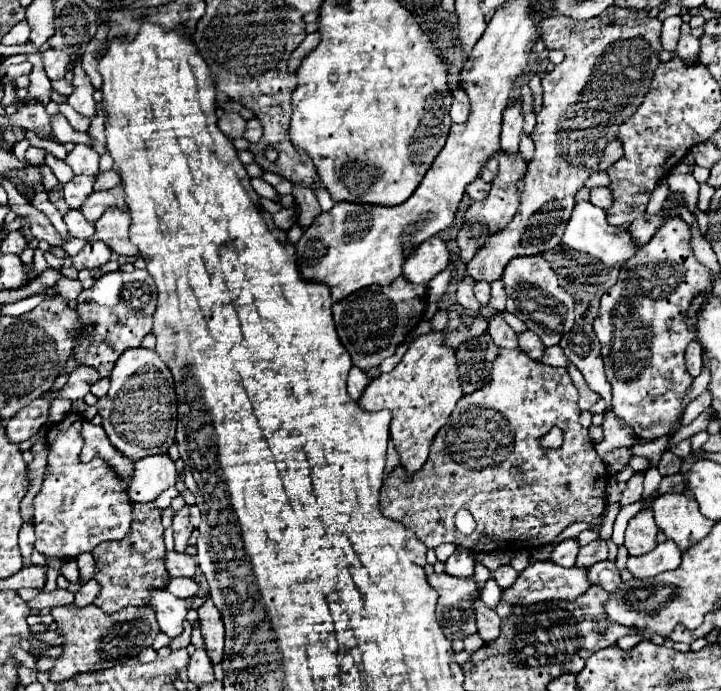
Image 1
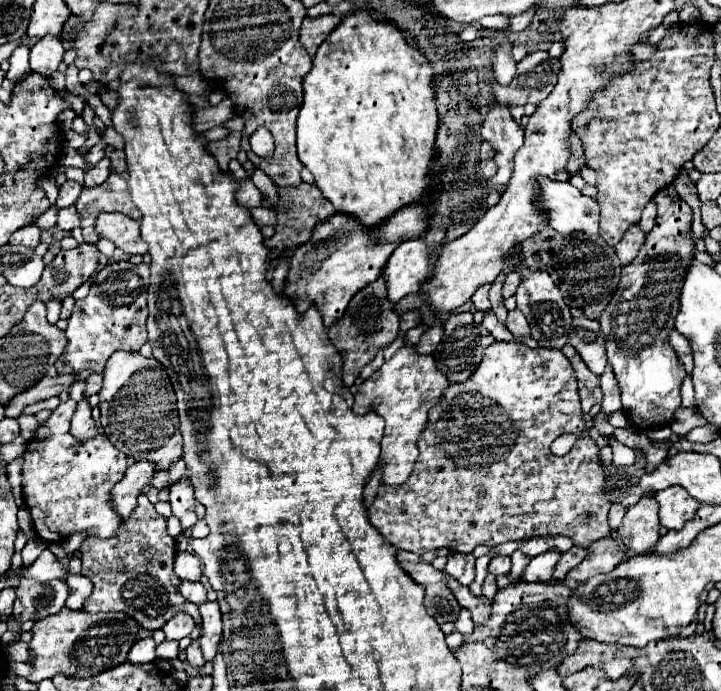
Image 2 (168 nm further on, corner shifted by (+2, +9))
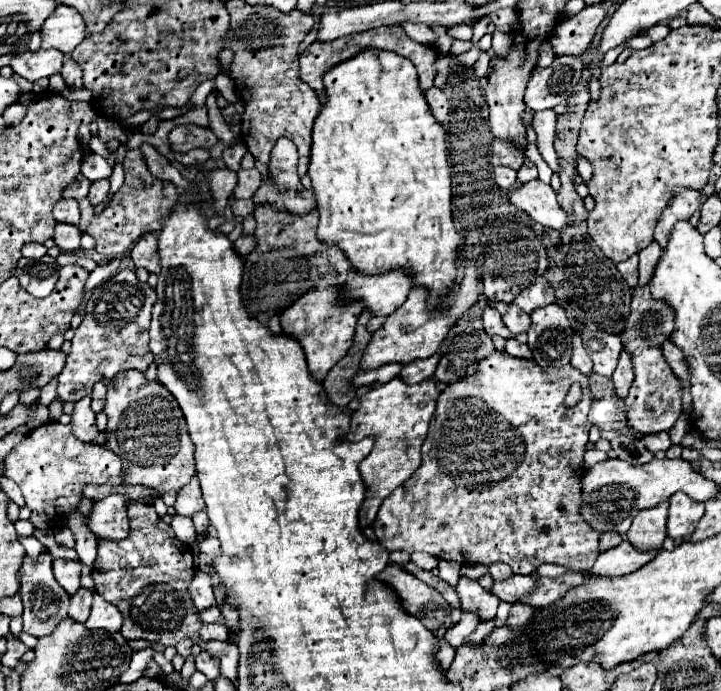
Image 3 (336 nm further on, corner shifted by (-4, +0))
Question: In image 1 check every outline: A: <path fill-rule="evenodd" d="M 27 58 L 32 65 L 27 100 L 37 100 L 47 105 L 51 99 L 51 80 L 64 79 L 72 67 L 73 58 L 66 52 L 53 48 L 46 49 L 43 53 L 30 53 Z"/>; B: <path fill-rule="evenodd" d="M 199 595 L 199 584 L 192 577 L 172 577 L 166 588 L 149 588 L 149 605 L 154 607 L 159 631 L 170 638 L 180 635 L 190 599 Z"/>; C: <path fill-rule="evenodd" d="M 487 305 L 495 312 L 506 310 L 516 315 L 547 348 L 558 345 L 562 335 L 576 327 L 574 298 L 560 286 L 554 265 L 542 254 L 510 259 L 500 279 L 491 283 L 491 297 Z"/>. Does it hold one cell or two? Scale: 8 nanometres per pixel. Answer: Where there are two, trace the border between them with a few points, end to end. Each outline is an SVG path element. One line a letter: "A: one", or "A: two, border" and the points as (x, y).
A: two, border (43, 53), (42, 65), (45, 75), (50, 80)
B: two, border (164, 588), (172, 594), (189, 599)
C: two, border (498, 280), (501, 282), (506, 295), (505, 309)

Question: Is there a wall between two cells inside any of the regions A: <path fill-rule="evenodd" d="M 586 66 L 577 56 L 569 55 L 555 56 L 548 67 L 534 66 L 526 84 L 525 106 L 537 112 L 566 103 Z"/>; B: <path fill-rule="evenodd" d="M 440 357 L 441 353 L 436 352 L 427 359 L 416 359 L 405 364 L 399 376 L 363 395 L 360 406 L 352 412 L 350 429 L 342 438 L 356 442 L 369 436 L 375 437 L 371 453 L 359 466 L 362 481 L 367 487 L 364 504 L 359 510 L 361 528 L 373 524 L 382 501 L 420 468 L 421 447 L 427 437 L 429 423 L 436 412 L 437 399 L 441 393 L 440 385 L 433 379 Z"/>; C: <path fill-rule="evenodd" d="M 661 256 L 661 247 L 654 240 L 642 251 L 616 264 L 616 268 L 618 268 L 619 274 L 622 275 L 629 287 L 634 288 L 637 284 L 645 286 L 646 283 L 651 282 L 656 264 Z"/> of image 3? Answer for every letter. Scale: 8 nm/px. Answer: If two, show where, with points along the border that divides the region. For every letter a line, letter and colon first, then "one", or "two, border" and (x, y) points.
A: one
B: two, border (399, 376), (409, 384), (429, 377), (432, 378)
C: two, border (637, 253), (638, 268), (638, 283)

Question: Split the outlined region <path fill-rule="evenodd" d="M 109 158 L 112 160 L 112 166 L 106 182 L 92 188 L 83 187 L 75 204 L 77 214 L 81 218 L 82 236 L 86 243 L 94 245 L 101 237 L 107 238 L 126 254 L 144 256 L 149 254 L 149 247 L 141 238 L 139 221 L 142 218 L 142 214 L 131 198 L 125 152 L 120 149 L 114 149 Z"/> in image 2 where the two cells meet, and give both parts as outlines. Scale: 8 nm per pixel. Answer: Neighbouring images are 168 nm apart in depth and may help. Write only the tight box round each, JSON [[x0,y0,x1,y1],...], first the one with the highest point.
[[75,149,142,245],[96,213,149,255]]

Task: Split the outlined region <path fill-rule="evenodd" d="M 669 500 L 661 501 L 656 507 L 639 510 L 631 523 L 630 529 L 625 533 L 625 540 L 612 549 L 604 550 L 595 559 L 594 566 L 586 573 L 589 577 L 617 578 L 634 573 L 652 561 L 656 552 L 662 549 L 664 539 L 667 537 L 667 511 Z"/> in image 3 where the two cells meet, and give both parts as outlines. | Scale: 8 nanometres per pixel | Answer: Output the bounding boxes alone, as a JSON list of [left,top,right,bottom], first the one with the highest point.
[[625,500,669,551],[586,540,657,578]]

